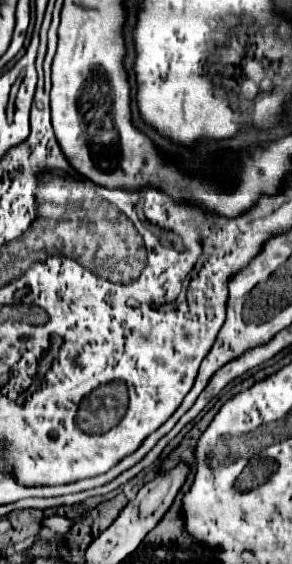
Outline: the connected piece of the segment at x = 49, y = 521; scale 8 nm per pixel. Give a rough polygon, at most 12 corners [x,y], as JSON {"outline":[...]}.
{"outline":[[62,516],[44,518],[44,526],[58,534],[66,534],[72,520]]}

